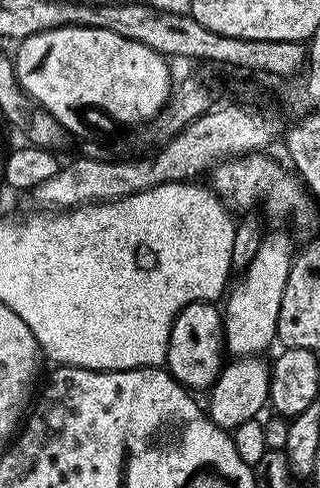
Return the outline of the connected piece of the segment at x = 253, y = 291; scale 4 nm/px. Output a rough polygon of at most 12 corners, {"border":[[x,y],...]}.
{"border":[[268,232],[223,301],[234,358],[274,344],[293,241]]}

